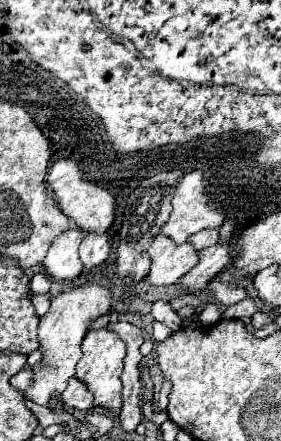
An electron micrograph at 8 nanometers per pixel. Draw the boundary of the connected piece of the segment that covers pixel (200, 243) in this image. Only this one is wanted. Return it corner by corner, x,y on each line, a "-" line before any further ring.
202,230
194,236
188,238
188,242
196,248
196,250
202,250
206,246
214,246
218,242
218,230

